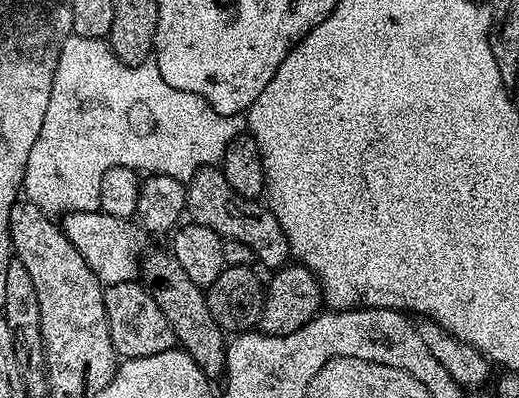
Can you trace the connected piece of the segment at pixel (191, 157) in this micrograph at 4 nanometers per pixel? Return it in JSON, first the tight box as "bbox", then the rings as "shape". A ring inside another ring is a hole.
{"bbox":[22,35,240,215],"shape":[[[66,35],[61,38],[61,41],[58,58],[62,61],[62,65],[56,63],[52,95],[48,99],[48,111],[44,111],[44,127],[40,127],[40,135],[36,143],[32,143],[32,155],[28,155],[28,167],[24,171],[24,179],[22,180],[25,200],[31,201],[33,205],[40,207],[45,213],[65,215],[67,213],[99,212],[98,196],[102,194],[102,180],[108,171],[112,171],[116,167],[128,167],[146,175],[152,173],[172,175],[172,179],[183,183],[189,182],[190,178],[196,176],[202,169],[217,166],[221,162],[224,151],[228,151],[228,143],[232,143],[232,139],[238,137],[240,132],[238,117],[220,115],[220,111],[216,111],[207,101],[200,99],[200,95],[192,95],[188,91],[168,87],[168,83],[164,83],[164,79],[153,60],[146,61],[142,65],[125,65],[111,51],[109,44],[100,37],[88,39],[87,37]]]}

